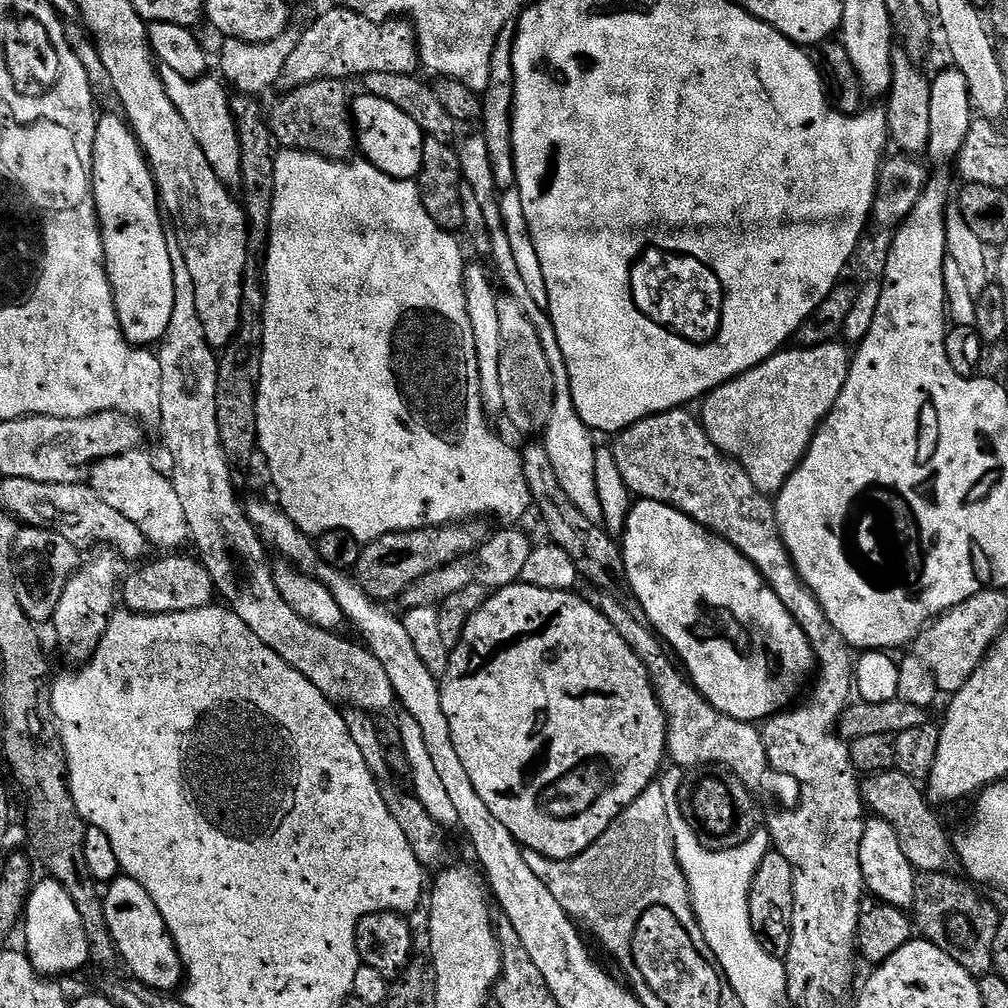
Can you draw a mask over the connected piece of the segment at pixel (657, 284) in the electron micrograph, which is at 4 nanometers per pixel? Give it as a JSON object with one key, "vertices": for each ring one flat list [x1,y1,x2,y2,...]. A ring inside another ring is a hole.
{"vertices":[[660,244,650,250,652,264,656,269,652,276,644,276,638,280,638,290,633,290,630,298,636,312,643,315,644,320,654,324,656,328,667,332,670,336,679,336,683,345,695,344,705,347,716,345,716,339,723,327,723,312,728,305,728,290,724,280,711,264,701,262,698,256,684,249],[664,259,672,268,664,265],[680,264,680,268,678,267]]}

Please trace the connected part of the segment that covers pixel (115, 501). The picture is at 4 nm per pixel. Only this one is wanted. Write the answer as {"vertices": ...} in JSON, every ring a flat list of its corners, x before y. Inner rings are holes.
{"vertices":[[144,450,127,452,121,456,111,456,98,460,91,465,92,480,90,487,106,502,114,506,118,514,130,518,138,530,147,538,153,549,180,550,190,540,186,514,182,510,182,501,178,499,178,490,174,490,171,479,156,469,156,464,144,453]]}

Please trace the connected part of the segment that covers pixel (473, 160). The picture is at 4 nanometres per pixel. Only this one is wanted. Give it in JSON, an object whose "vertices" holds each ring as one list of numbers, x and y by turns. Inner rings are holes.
{"vertices":[[472,130,464,141,458,144,460,153,460,169,464,175,464,183,469,184,478,197,478,206,486,217,486,227,490,229,490,242,492,254,491,267,504,279,507,293,522,306,522,310,534,322,534,330,538,330,538,338,542,338,542,350,546,350,546,358,550,358,550,370,554,374,554,414,550,414,550,422,542,433,542,443,546,454,550,454,550,462,554,465,554,474,558,476,558,482,562,490,566,490,566,498,582,510,585,518,590,522,600,524,603,518,601,499,598,498,597,483,595,481,595,452,598,447,597,437,592,429,582,422,578,410,574,406,574,398,570,390,570,374,566,370,566,358,562,358,562,350,558,346,558,334,554,334,554,322,548,317,548,309,543,304,534,302,530,298,526,285,522,282,521,273,518,270,517,261,514,259,513,247,510,246,509,235,506,232,506,223,503,222,502,206,500,205,501,191,494,182,494,169,490,166,490,154,486,147,486,138,483,131]]}

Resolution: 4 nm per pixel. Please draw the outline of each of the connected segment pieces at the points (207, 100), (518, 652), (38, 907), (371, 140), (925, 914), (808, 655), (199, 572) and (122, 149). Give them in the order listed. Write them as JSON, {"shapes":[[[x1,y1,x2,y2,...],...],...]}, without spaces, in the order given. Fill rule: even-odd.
{"shapes":[[[160,64,158,71,162,78,162,86,166,90,166,98,174,102,174,110,178,110,186,126,190,126,190,134,194,134,194,142,202,146,202,154,206,154,210,170,218,174,222,183,229,186,239,185,242,174,242,150,238,146,238,130,232,113,229,89,215,75,212,77,212,74,205,74,199,80,191,80,182,78,182,74,170,70,170,66,165,64]],[[519,582,495,589,482,610,478,610,478,614,466,622,466,630,458,646,451,649,446,674,440,680,442,714,446,714,446,722,450,722,454,750,458,750,458,759,462,761,470,782,474,782,474,790,478,790,490,814,494,814,494,818,498,818,498,822,510,830,521,848,529,848,551,860,574,858,602,838,614,818,618,818,618,814,622,814,622,810,626,810,626,806,630,806,630,802,634,802,634,798,638,798,661,775,668,750,668,724,641,659,630,646,626,646,618,630,610,626,593,601,591,604,576,595,575,591,538,590,538,586]],[[44,878,28,894,28,903,22,917,26,955,36,971,49,978,61,978,67,972,76,972,90,960,90,942,86,938,86,926,82,926,82,914,74,906,74,898,57,880]],[[365,92,351,101,350,112,357,131,359,151,370,164,396,180,413,180,419,177,422,146,426,137,414,118,407,117,398,106]],[[922,872,916,877,914,886,914,924,917,929,920,928,925,937,936,938,936,935,944,936,948,928,940,924,940,912,964,912,964,920,972,924,977,920,978,923,973,926,972,932,976,935,976,940,980,944,987,945,998,934,1000,925,1001,909,998,910,988,900,983,900,976,892,967,879,951,872]],[[637,499,629,510,628,520,625,522,625,530,622,535,622,551,624,554,625,581,627,587,632,587,632,592,636,595,634,596,635,603,639,604,644,611,644,620,651,625,656,635,671,649,675,659,682,665,688,679,706,698,706,702,710,702,710,706,714,706,714,710,718,710,735,720,763,722,775,716,777,712,785,711,793,703,791,700,800,691,802,691,801,693,805,691,806,685,816,668,816,655,802,630,802,626,798,626,798,622,790,614,790,610,786,610,786,606,782,606,782,598,778,598,778,594,774,594,774,590,768,588,768,584,762,578,758,569,737,548,730,546,730,542,726,542,720,536,715,536,714,533,703,528,698,522,694,522,686,514,679,512,677,508,672,508,670,505,657,500]],[[164,554,161,560,149,559,137,572,132,572,122,580,122,604,137,616,157,616,158,614,178,614,190,610,213,607,218,593,210,570,201,564,195,555]],[[104,114,96,121,92,151,92,193,96,199,96,216,100,220,104,243,104,264,108,268,108,281,114,294,114,306,122,334,133,346,159,345,166,334,166,326,170,326,170,314,174,311,174,266,170,266,170,250,166,250,166,220,162,215,160,194,156,191,152,167,123,115]]]}

